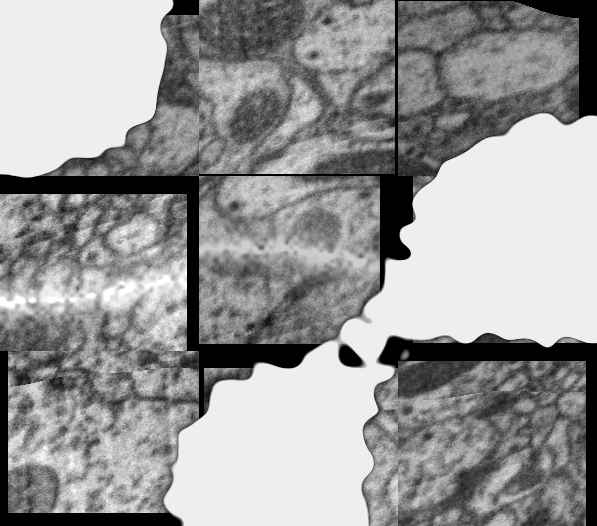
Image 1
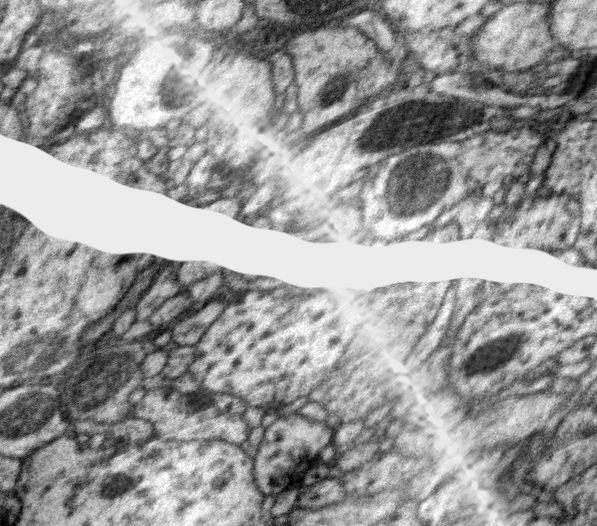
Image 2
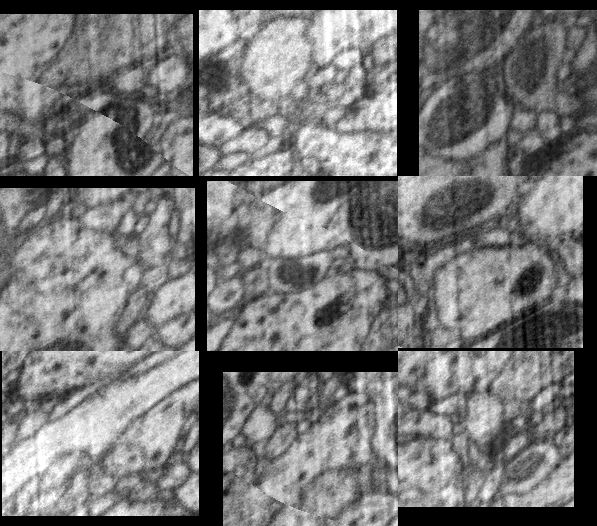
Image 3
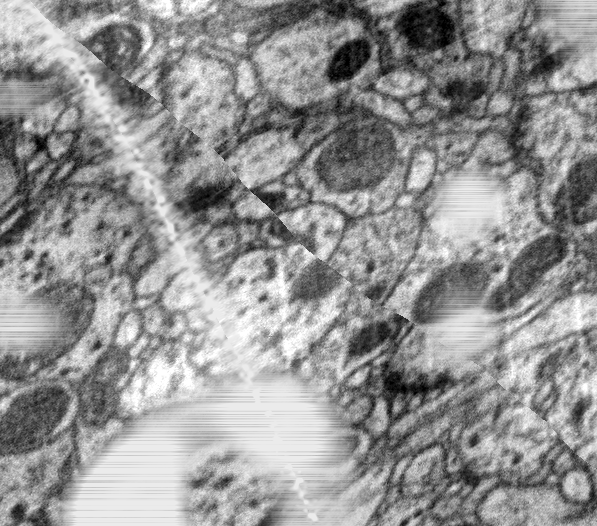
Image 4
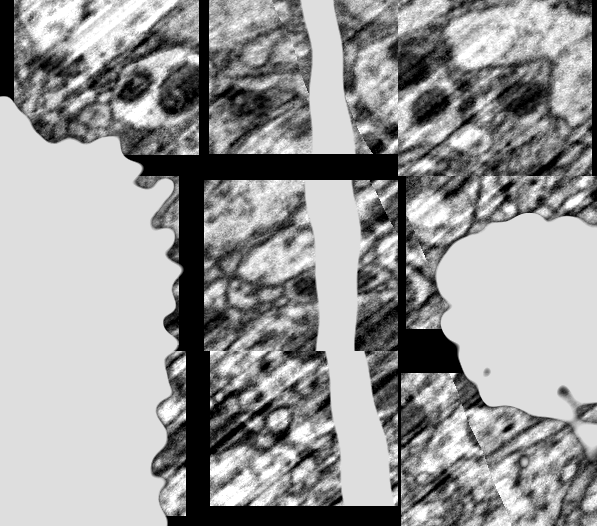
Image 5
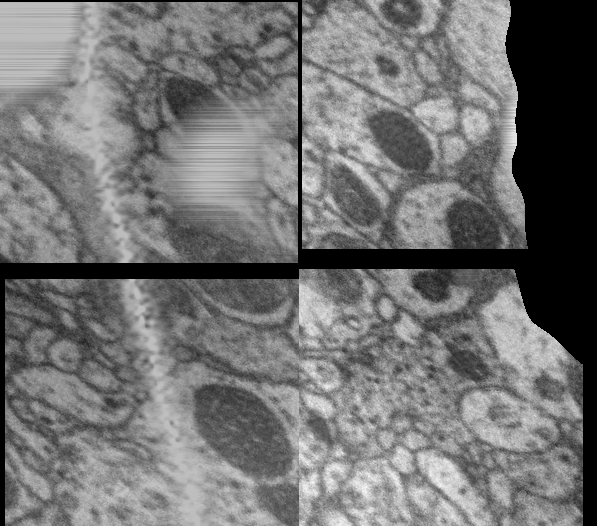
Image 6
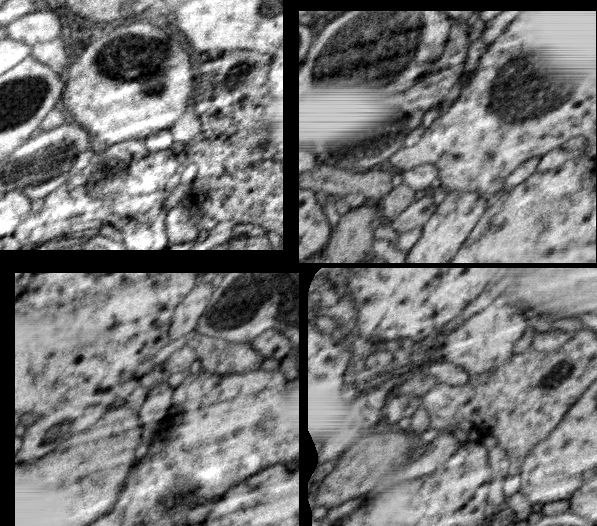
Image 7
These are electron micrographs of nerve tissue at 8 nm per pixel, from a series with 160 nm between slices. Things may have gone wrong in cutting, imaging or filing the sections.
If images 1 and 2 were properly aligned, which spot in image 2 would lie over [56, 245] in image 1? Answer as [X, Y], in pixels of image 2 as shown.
[148, 277]

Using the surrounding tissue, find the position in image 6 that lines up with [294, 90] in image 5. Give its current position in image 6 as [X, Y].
[433, 117]

